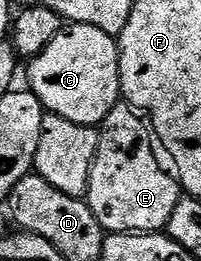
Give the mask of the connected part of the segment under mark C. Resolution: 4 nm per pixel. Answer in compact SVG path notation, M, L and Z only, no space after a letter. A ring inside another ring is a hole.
M72 23L63 26L62 32L35 59L29 60L29 90L42 102L49 114L59 115L68 121L76 121L76 125L98 127L108 117L113 107L119 106L122 86L120 85L120 61L118 60L117 38L104 29L96 29L96 25Z

